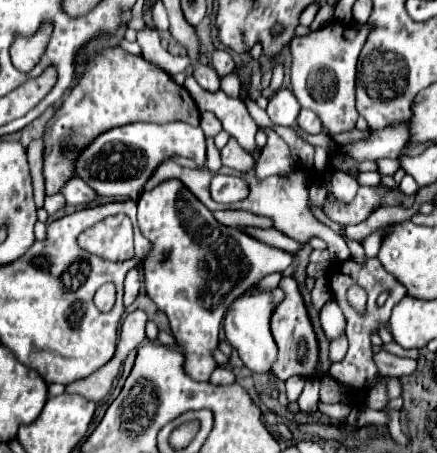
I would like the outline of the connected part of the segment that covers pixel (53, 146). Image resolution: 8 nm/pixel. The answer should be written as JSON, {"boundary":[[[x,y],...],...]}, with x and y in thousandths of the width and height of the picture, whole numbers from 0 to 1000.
{"boundary":[[[243,106],[201,137],[174,190],[128,243],[114,287],[101,296],[105,428],[137,424],[142,406],[169,389],[165,362],[178,336],[206,318],[211,305],[261,278],[302,269],[426,269],[435,278],[453,278],[458,247],[426,194],[407,190],[389,163],[334,137],[325,124],[293,119],[275,106]]]}

